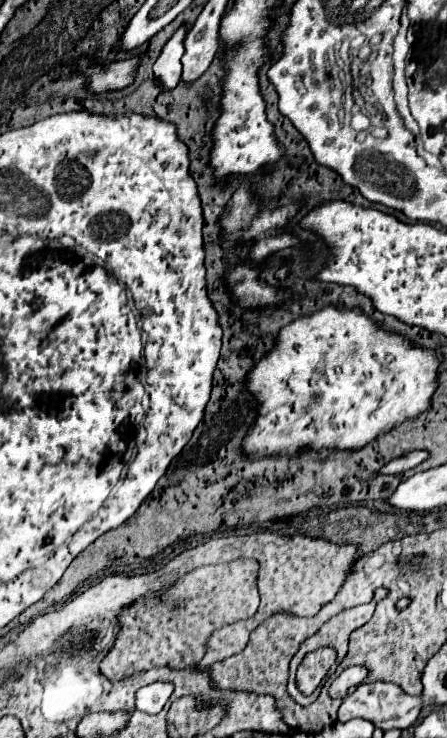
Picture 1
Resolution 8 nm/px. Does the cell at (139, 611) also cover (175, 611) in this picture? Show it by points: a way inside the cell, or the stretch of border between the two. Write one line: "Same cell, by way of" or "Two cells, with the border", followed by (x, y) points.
Same cell, by way of (157, 609)

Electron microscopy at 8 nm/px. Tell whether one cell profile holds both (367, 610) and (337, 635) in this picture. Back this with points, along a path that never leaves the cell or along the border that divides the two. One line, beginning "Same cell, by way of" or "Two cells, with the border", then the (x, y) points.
Same cell, by way of (347, 620)

